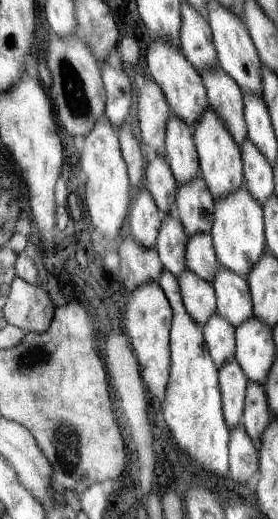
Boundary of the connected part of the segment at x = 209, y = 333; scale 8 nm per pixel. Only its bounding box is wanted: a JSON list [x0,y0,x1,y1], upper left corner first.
[203,312,235,370]

